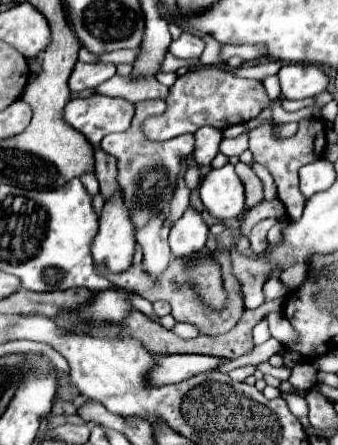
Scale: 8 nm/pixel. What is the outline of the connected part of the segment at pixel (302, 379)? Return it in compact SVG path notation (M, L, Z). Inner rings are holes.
M301 362L293 368L293 374L289 378L289 382L295 386L295 388L303 388L303 390L309 390L317 384L317 364L313 362Z

